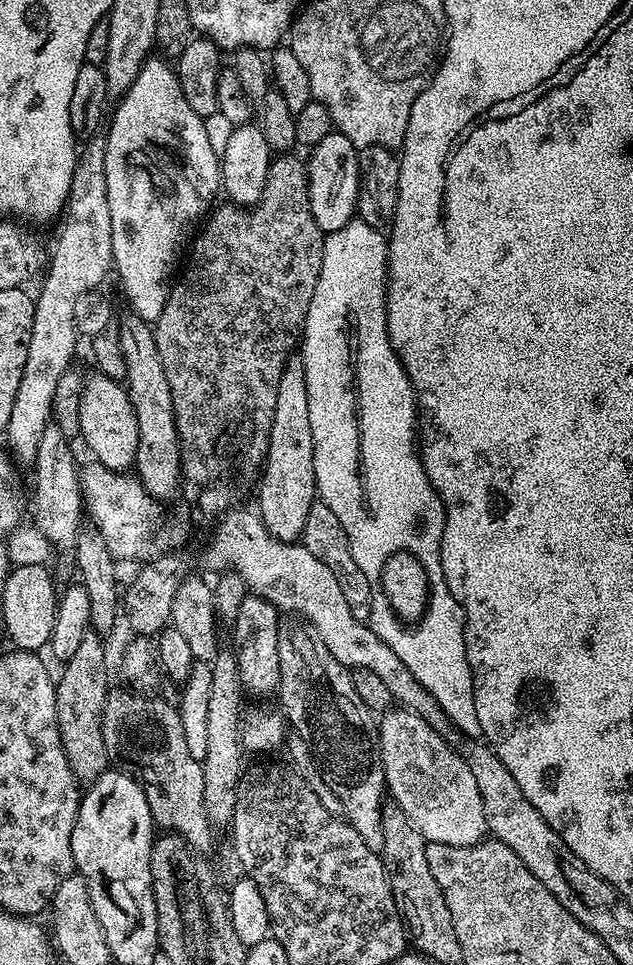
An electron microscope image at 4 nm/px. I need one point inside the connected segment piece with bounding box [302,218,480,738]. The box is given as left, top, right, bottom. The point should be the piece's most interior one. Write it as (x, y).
(363, 412)

